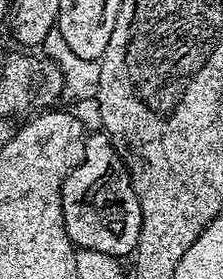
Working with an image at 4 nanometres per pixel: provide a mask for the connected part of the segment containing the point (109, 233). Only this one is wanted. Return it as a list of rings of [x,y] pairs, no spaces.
[[[102,130],[92,131],[85,142],[85,158],[62,186],[65,230],[76,249],[97,250],[116,258],[130,257],[141,234],[141,206],[122,158]]]

